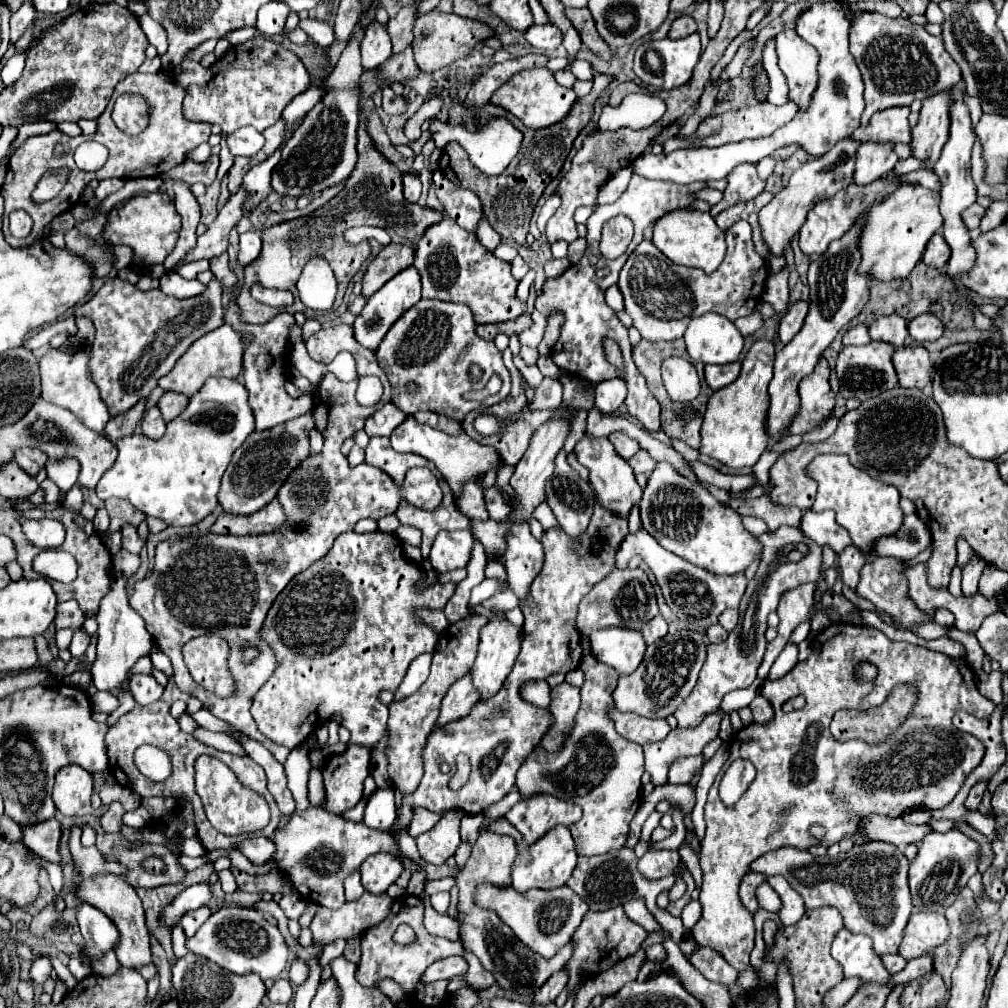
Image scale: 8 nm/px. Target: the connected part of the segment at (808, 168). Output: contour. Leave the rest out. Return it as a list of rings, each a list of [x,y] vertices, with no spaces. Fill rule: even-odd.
[[[842,139],[838,141],[826,155],[804,163],[798,171],[792,173],[788,185],[774,195],[774,199],[758,213],[758,223],[762,229],[762,241],[768,247],[768,251],[774,257],[784,257],[786,247],[790,241],[800,233],[800,227],[804,225],[806,213],[820,201],[836,195],[840,189],[848,187],[852,183],[852,173],[854,173],[854,153],[860,143],[852,139]]]

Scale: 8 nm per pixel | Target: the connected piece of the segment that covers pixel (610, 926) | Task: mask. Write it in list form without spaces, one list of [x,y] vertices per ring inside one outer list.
[[[614,907],[608,911],[588,911],[582,919],[582,925],[576,929],[572,937],[572,957],[564,965],[564,969],[568,971],[568,993],[574,991],[580,979],[598,975],[600,971],[614,967],[614,963],[620,963],[620,959],[626,959],[628,955],[636,953],[646,937],[648,933],[638,923],[628,919],[622,907]]]

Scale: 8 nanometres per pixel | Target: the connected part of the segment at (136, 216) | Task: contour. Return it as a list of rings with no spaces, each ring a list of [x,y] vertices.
[[[144,193],[128,199],[122,205],[116,205],[112,213],[108,213],[108,221],[100,233],[102,239],[114,245],[128,245],[134,251],[130,267],[136,271],[146,271],[152,265],[162,263],[172,247],[176,245],[180,233],[180,215],[166,193]]]

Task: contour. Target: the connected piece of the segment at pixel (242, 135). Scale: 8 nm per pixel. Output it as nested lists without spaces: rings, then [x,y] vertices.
[[[244,127],[228,135],[228,147],[232,155],[252,157],[264,147],[264,135],[254,127]]]

